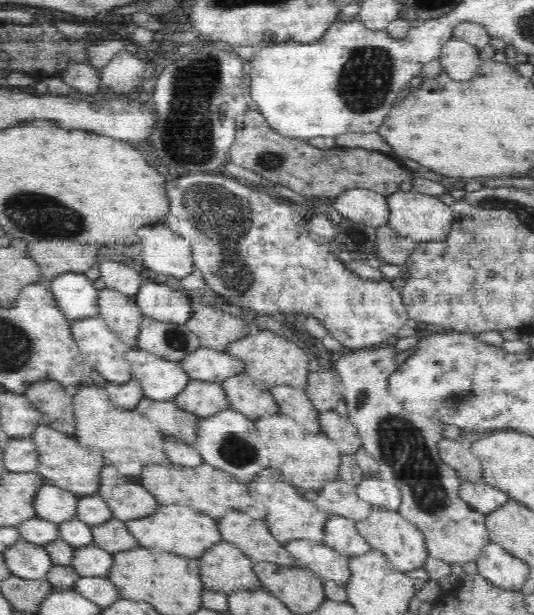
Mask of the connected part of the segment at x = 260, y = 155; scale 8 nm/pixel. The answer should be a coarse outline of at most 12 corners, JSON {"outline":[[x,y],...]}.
{"outline":[[235,118],[229,164],[309,200],[390,195],[414,176],[381,151],[319,149]]}

